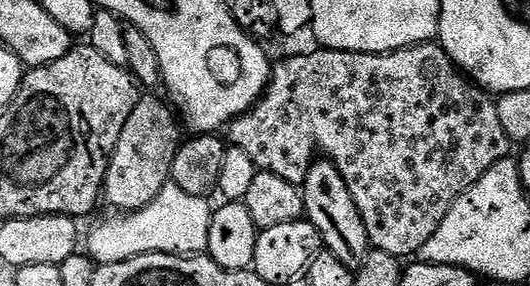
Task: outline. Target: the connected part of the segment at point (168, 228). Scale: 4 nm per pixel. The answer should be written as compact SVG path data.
M168 183L164 189L157 195L157 199L153 199L145 207L136 209L134 211L124 212L122 215L111 215L108 221L103 221L95 230L91 233L91 238L86 238L85 249L89 254L92 261L95 262L96 266L108 265L109 263L121 263L125 259L130 257L140 257L146 253L177 253L180 255L199 255L204 252L209 243L209 223L211 222L211 215L213 212L213 205L210 205L212 202L205 197L198 197L197 195L189 195L186 191L181 191L181 187L177 187L174 183Z

